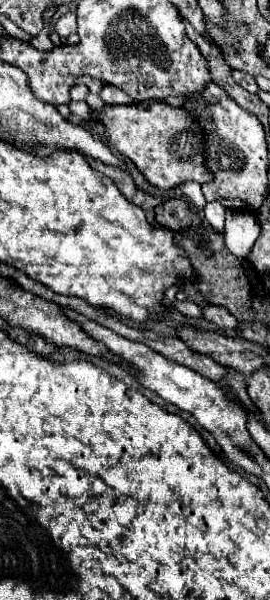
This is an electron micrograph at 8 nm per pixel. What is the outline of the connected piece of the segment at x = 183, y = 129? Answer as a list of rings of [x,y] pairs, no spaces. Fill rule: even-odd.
[[[151,99],[131,105],[105,105],[101,111],[93,111],[93,117],[103,125],[103,137],[129,157],[153,187],[173,189],[185,181],[207,183],[211,179],[203,167],[203,131],[187,111]]]

